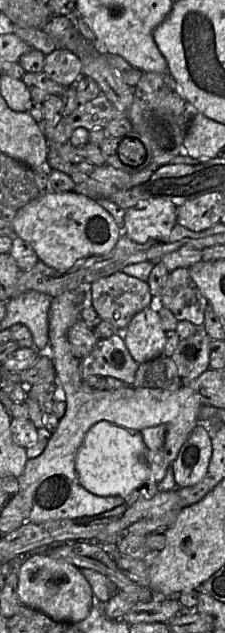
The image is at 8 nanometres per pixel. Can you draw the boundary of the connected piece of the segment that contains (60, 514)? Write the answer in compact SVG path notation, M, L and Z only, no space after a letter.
M89 287L87 289L74 289L52 298L48 316L48 337L52 350L53 366L58 376L58 385L63 388L66 402L66 412L59 420L59 425L45 448L37 457L28 459L23 474L18 478L20 490L18 494L24 498L28 521L42 523L52 520L72 519L76 520L85 516L94 516L112 510L125 503L121 496L98 496L86 490L80 483L76 471L78 451L89 429L99 421L108 421L115 425L140 433L149 450L149 454L155 455L153 464L153 478L159 483L166 475L168 467L176 459L181 447L186 442L192 430L198 424L198 414L203 406L200 397L188 386L177 390L138 388L127 386L115 390L92 390L82 377L82 365L71 350L67 333L69 329L80 319L81 310L86 306L92 306L90 302Z

